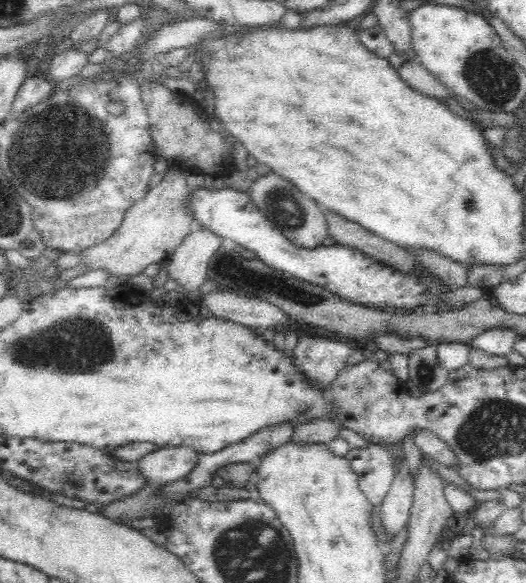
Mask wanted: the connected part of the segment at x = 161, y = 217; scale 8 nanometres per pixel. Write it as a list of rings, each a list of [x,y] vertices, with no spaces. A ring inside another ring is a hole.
[[[168,168],[165,178],[147,191],[147,194],[135,202],[123,216],[121,226],[113,236],[97,246],[91,246],[81,252],[81,263],[89,270],[106,269],[109,276],[133,276],[142,274],[148,264],[165,263],[175,248],[195,227],[195,220],[187,202],[191,200],[191,191],[183,172]]]

